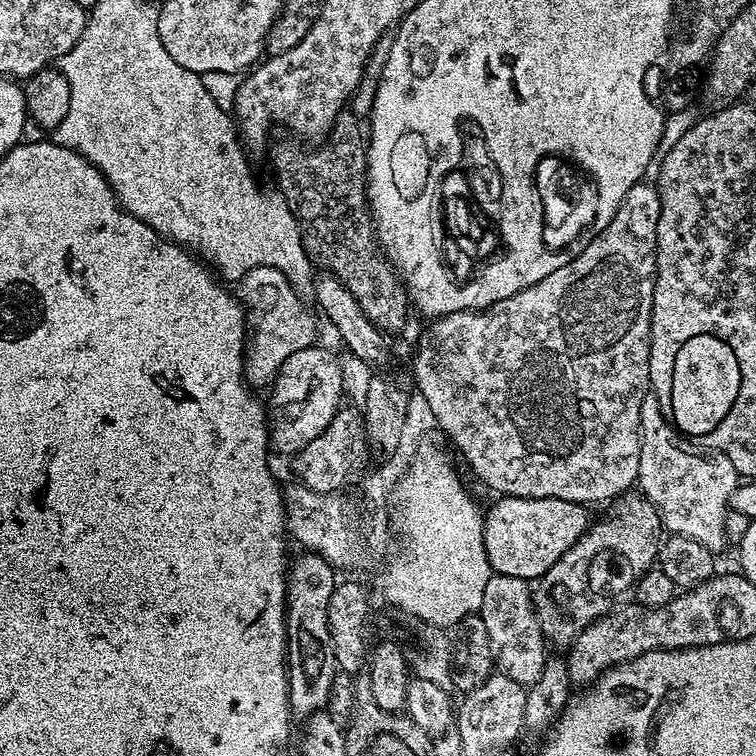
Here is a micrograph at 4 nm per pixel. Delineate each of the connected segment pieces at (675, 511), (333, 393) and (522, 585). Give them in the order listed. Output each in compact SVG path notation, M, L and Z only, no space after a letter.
M656 395L645 396L640 415L639 491L660 511L660 523L671 535L694 538L706 550L720 554L728 544L728 499L734 494L738 474L721 452L695 452L687 443L691 444L666 419Z
M313 346L290 354L290 358L282 362L275 380L270 385L272 401L267 401L266 415L270 421L270 444L275 451L277 448L278 451L289 454L301 452L307 444L314 442L314 438L318 438L318 434L322 434L322 430L326 430L326 426L330 426L330 422L342 407L340 395L344 392L344 372L340 369L335 354L320 347Z
M493 574L490 582L486 582L486 594L482 594L478 614L482 622L486 622L486 634L490 634L490 650L495 667L514 682L525 686L533 684L544 669L546 641L536 617L536 607L532 604L529 581Z

